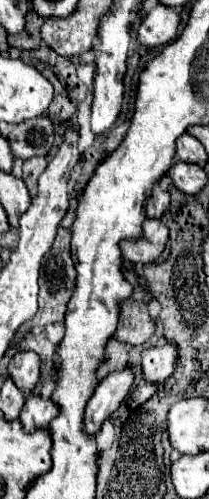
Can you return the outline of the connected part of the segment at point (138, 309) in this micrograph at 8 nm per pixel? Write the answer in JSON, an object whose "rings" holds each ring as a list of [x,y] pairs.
{"rings":[[[130,262],[122,264],[122,274],[132,284],[134,292],[128,300],[120,304],[120,320],[112,338],[132,344],[132,346],[144,344],[154,334],[154,320],[148,316],[146,304],[142,300],[146,294],[146,288],[140,286],[138,276],[134,274],[134,266]]]}

